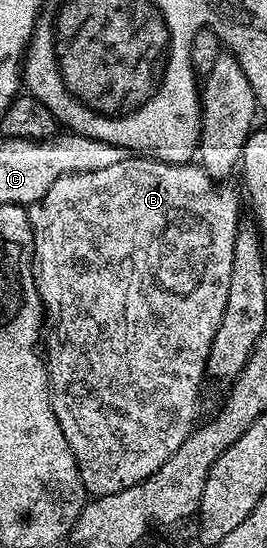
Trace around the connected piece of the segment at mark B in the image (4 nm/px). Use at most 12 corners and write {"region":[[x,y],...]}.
{"region":[[130,155],[27,206],[84,492],[197,424],[241,194]]}

